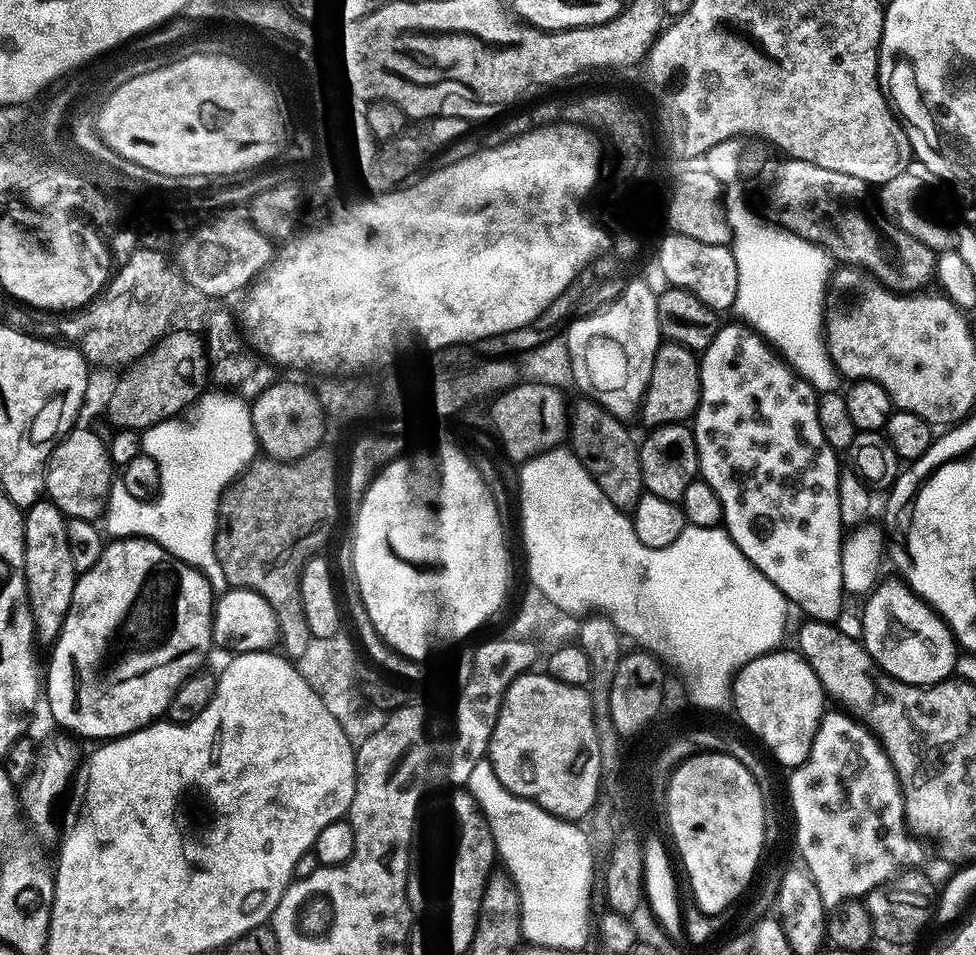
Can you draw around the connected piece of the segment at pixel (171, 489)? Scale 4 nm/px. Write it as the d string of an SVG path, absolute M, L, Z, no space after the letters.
M215 390L216 392L205 391L190 408L192 417L189 420L185 418L173 418L163 420L153 426L153 428L145 428L142 432L142 452L143 455L154 458L154 462L160 471L160 490L158 495L151 502L145 503L143 506L132 506L136 508L128 508L124 512L124 516L105 515L102 520L103 527L108 527L107 535L112 538L123 538L126 536L143 536L145 540L153 540L158 546L162 546L174 558L178 558L182 562L186 562L190 567L196 568L207 578L212 587L213 593L219 594L228 591L230 585L226 574L222 574L222 566L218 566L218 558L216 557L216 521L220 511L220 497L224 494L224 489L252 463L258 456L258 445L256 435L252 426L252 409L246 403L245 397L237 396L228 390Z

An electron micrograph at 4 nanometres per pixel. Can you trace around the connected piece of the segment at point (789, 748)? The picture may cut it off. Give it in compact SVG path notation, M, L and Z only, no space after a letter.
M773 650L763 656L756 657L750 663L735 673L732 681L732 702L734 712L740 715L740 720L756 736L764 739L766 747L772 751L772 756L785 770L798 767L810 754L810 746L814 742L814 734L818 730L820 720L826 711L826 693L818 682L818 674L804 661L799 651L782 652Z

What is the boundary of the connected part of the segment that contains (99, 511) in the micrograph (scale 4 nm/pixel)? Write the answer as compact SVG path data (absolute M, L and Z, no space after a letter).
M76 426L56 445L50 454L44 474L47 499L57 504L65 517L73 520L99 521L105 515L108 495L112 492L114 465L108 456L108 445L88 426Z

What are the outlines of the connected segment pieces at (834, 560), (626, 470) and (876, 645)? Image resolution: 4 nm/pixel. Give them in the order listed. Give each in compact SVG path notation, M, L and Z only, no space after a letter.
M743 322L735 323L725 323L718 330L714 342L710 342L710 346L704 349L699 357L700 404L696 408L694 417L694 431L698 446L698 458L700 459L699 475L714 490L714 494L718 494L718 502L722 502L722 510L724 511L723 527L746 559L757 567L789 602L795 607L797 604L805 612L803 614L805 617L829 622L839 621L840 611L843 610L844 599L846 599L842 582L842 558L840 557L842 525L839 518L838 502L838 482L842 463L836 457L839 456L837 449L828 445L826 434L822 434L822 426L818 426L818 406L816 405L818 393L789 368L784 357L763 336L759 336Z
M587 398L581 402L570 418L570 448L577 458L586 466L586 470L598 482L602 494L614 502L616 508L632 510L639 503L640 497L645 495L644 479L642 478L642 466L640 465L640 449L637 441L632 441L632 436L627 432L625 421L618 416L612 416L595 399Z
M883 579L865 602L860 640L885 675L903 684L928 687L955 673L960 652L951 628L903 579Z

